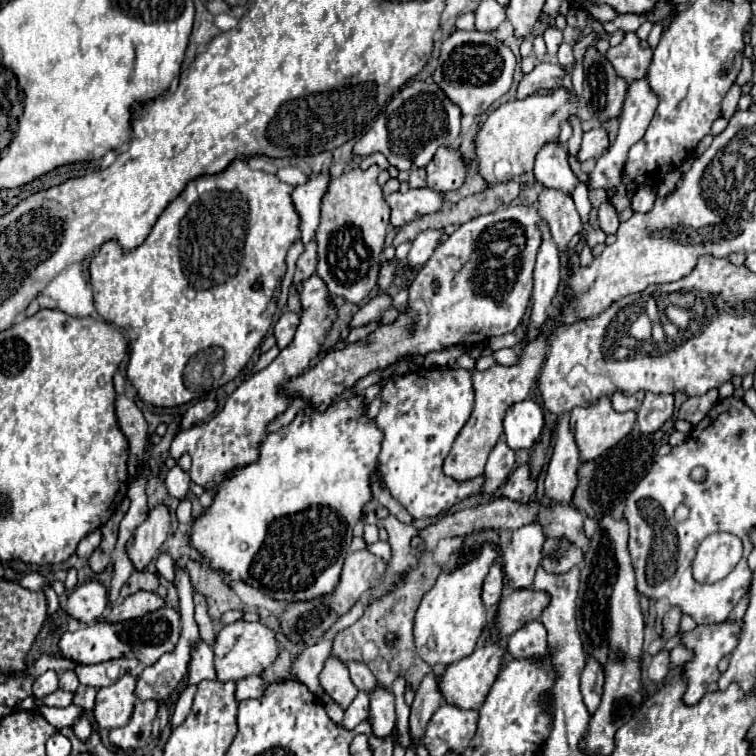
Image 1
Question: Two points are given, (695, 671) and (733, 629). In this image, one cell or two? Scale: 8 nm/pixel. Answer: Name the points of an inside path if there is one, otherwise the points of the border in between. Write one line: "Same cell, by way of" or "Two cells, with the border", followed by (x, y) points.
Same cell, by way of (707, 652)

